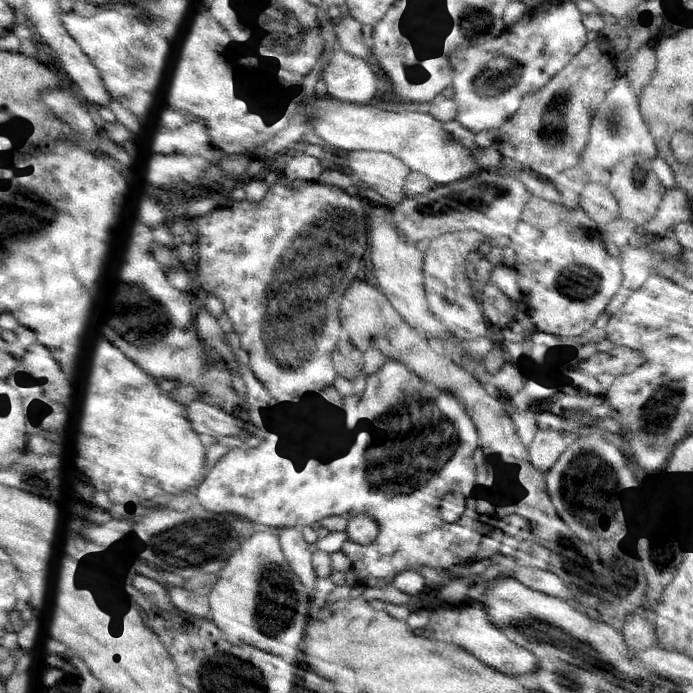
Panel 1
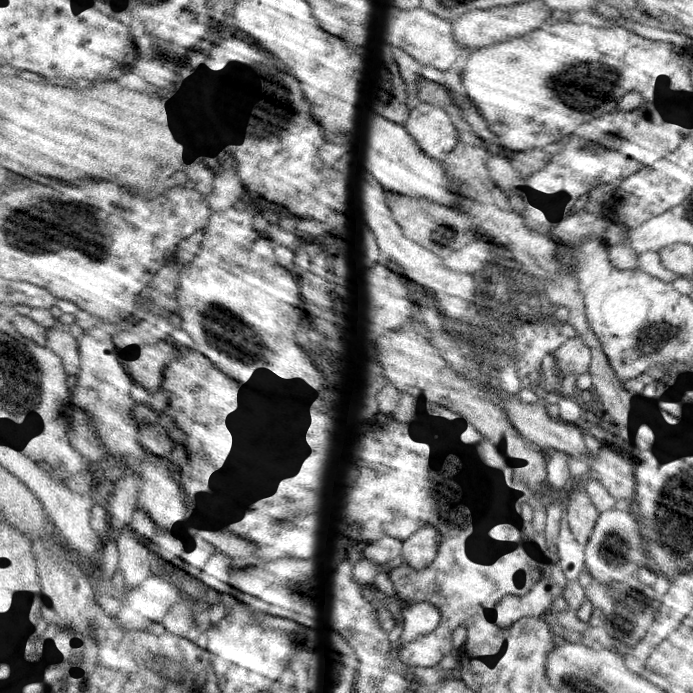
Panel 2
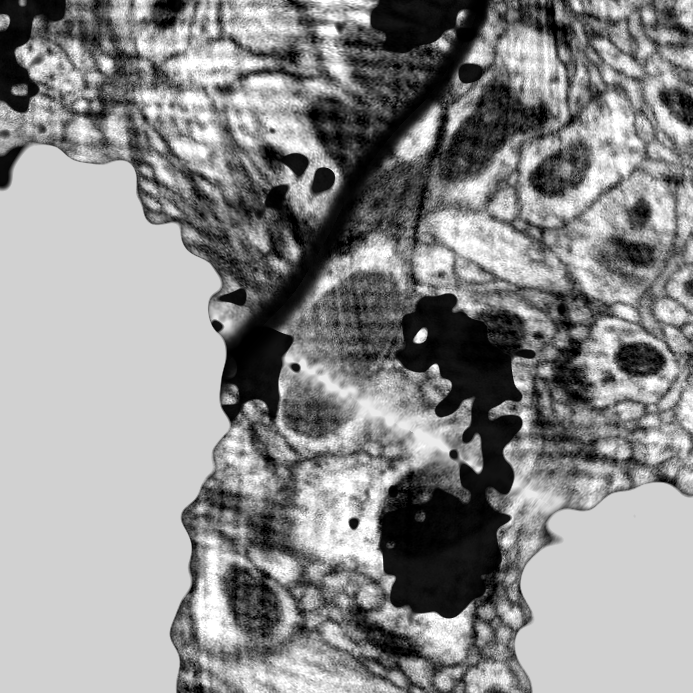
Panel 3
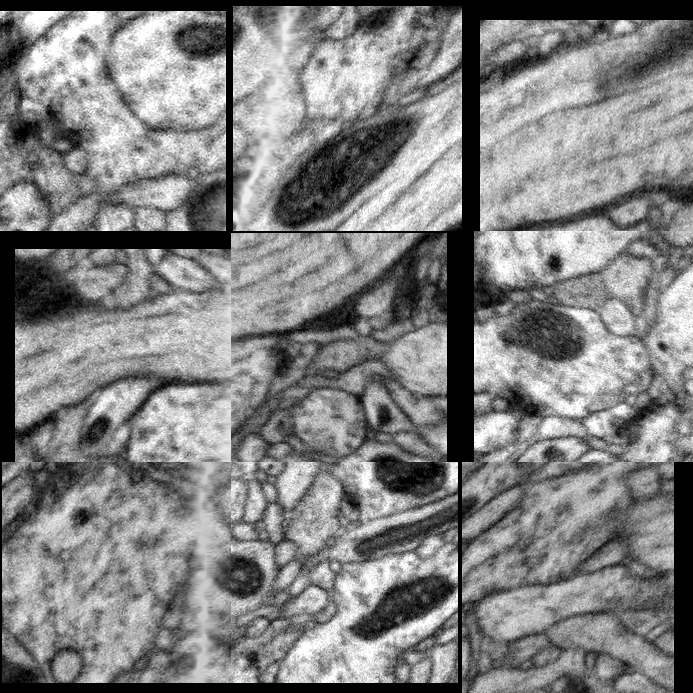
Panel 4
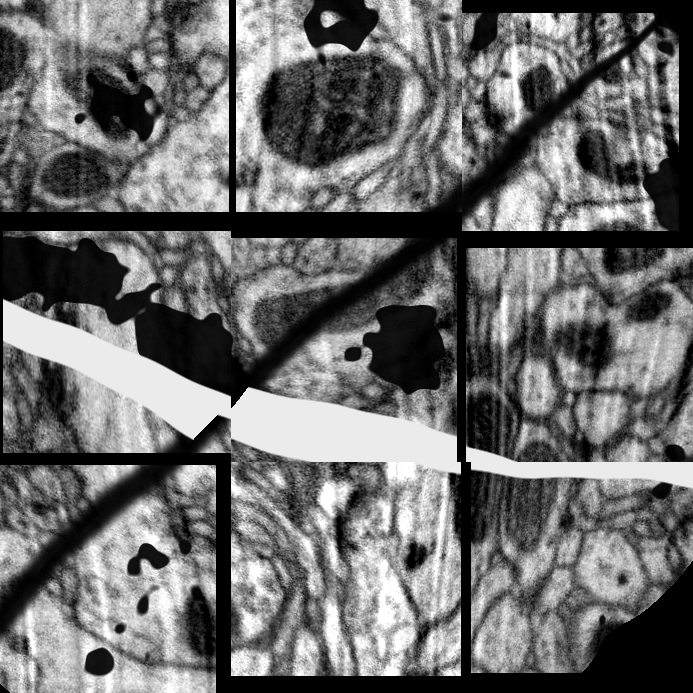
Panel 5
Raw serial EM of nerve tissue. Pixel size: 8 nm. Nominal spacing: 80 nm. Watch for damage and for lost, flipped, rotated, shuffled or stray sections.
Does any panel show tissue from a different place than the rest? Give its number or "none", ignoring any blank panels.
4

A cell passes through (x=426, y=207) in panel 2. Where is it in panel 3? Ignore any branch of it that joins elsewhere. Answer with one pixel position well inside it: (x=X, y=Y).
(x=431, y=265)

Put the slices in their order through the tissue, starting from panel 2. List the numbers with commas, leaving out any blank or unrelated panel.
2, 1, 5, 3

